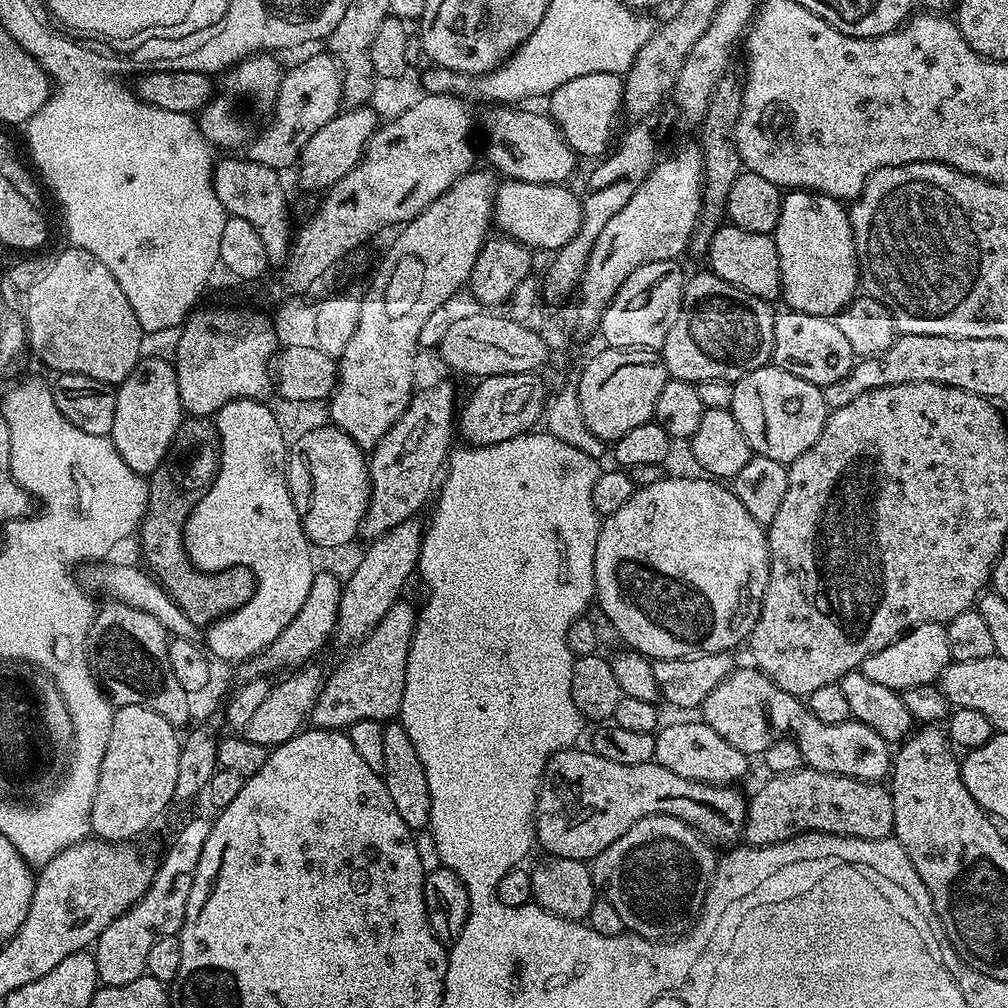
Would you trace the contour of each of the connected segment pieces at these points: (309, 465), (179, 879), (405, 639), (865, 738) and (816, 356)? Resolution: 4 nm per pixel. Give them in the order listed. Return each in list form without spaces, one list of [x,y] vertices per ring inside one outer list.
[[[323,426],[311,430],[298,441],[290,445],[286,461],[288,489],[294,506],[300,515],[304,533],[308,535],[309,545],[320,548],[340,548],[351,542],[360,532],[360,523],[368,513],[368,503],[372,493],[370,464],[366,459],[365,449],[360,448],[350,434],[335,426]]]
[[[199,814],[188,820],[176,832],[168,844],[164,857],[159,857],[156,873],[142,898],[130,910],[126,910],[96,939],[94,955],[101,985],[129,984],[147,973],[146,958],[150,946],[163,936],[179,933],[186,918],[186,902],[190,902],[190,886],[194,886],[194,874],[198,870],[198,858],[202,858],[202,846],[210,838],[212,820]]]
[[[407,599],[397,600],[386,618],[359,644],[336,669],[327,673],[324,686],[316,699],[316,709],[310,720],[315,727],[346,730],[354,722],[363,720],[391,721],[399,717],[402,694],[406,686],[406,666],[412,649],[412,635],[416,629],[417,609],[411,608]]]
[[[755,666],[747,667],[737,667],[727,680],[714,686],[714,690],[710,690],[710,698],[706,698],[702,706],[704,723],[718,730],[730,746],[742,750],[749,758],[755,758],[775,740],[785,739],[791,734],[800,747],[805,765],[814,770],[873,782],[883,781],[889,775],[889,741],[870,730],[870,726],[853,719],[837,724],[818,722],[818,718],[814,718],[814,714],[797,697],[779,688],[765,672]]]
[[[781,311],[774,322],[774,350],[771,363],[811,384],[838,382],[850,374],[854,357],[850,342],[838,330],[835,319],[805,312]]]

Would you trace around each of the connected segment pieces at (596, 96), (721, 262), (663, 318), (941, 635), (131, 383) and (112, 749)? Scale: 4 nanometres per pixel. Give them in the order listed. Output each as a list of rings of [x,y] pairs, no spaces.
[[[614,73],[582,74],[582,78],[570,78],[552,95],[547,97],[547,115],[560,128],[561,135],[577,157],[596,156],[600,158],[613,147],[612,131],[616,128],[616,119],[622,116],[624,106],[624,82]]]
[[[730,222],[725,223],[725,228],[711,233],[706,259],[711,272],[718,278],[730,282],[730,286],[738,286],[738,290],[746,290],[746,294],[754,294],[769,302],[781,299],[782,274],[776,242],[771,235],[754,234],[750,230],[736,228]]]
[[[663,260],[643,264],[618,290],[618,294],[608,303],[608,309],[602,314],[598,325],[598,332],[604,335],[604,344],[610,348],[625,350],[660,350],[666,342],[666,334],[670,334],[670,326],[678,322],[678,314],[684,297],[686,272],[679,268],[676,260]]]
[[[919,624],[916,628],[909,628],[900,639],[890,646],[878,650],[878,654],[870,654],[860,663],[859,672],[870,682],[878,682],[878,686],[886,686],[890,690],[903,694],[906,689],[923,684],[936,684],[948,664],[953,662],[950,654],[950,642],[948,641],[948,629],[943,624]]]
[[[152,356],[149,360],[147,357],[141,359],[136,369],[116,388],[114,426],[110,438],[118,454],[122,454],[122,462],[126,462],[130,470],[150,474],[166,458],[174,434],[185,416],[178,394],[175,363],[160,356]]]
[[[119,705],[112,713],[112,729],[110,730],[110,742],[106,742],[106,754],[102,758],[102,770],[98,774],[98,786],[94,794],[94,806],[90,810],[90,826],[92,827],[91,835],[97,840],[107,840],[109,844],[119,844],[121,842],[132,842],[135,836],[140,836],[164,811],[167,810],[168,804],[173,803],[172,795],[174,786],[178,782],[178,758],[180,757],[181,737],[177,729],[173,728],[162,714],[154,714],[154,710],[146,710],[146,706],[126,706]]]

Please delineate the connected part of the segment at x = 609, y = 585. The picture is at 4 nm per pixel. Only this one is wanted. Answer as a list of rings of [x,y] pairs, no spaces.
[[[665,475],[664,479],[645,488],[636,488],[632,497],[614,514],[603,517],[594,554],[594,578],[596,579],[595,599],[607,618],[614,622],[621,641],[631,651],[640,652],[649,660],[669,660],[698,656],[701,652],[727,652],[735,649],[735,644],[743,645],[752,635],[752,628],[764,601],[764,591],[768,585],[768,533],[765,525],[754,522],[746,506],[738,502],[731,487],[712,478],[691,480],[688,476]]]

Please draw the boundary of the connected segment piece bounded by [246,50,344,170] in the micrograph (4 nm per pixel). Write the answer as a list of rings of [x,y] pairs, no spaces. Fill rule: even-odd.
[[[321,50],[317,56],[308,56],[301,64],[284,72],[284,83],[276,95],[276,107],[270,119],[256,134],[246,149],[247,159],[262,166],[285,170],[297,163],[310,138],[326,126],[341,111],[344,99],[344,82],[335,56]]]

